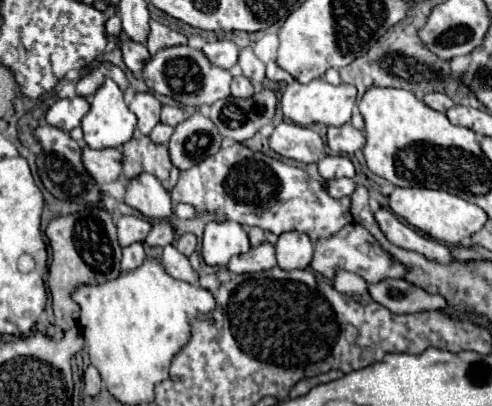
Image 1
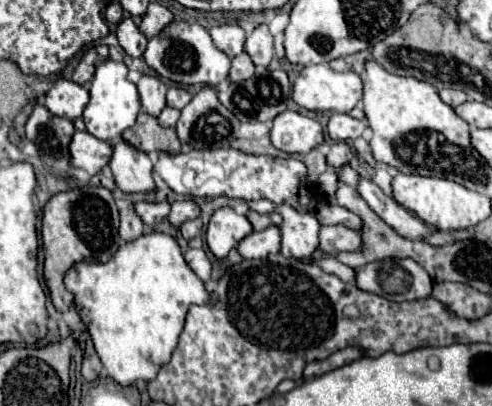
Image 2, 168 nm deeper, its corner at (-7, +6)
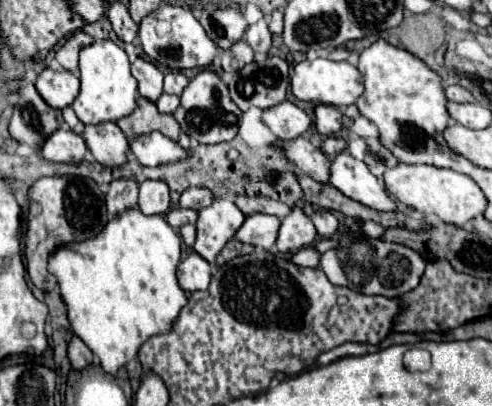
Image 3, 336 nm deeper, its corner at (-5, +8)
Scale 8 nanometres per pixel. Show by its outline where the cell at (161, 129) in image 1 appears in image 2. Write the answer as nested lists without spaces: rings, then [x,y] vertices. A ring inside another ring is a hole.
[[[165,106],[163,112],[159,114],[159,124],[161,124],[161,126],[175,126],[177,120],[179,120],[179,110],[177,110],[177,108]]]

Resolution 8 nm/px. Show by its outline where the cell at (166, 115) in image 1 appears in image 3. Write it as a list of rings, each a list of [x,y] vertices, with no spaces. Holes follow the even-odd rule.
[[[167,74],[165,76],[165,92],[167,94],[175,94],[175,96],[181,96],[181,92],[185,90],[185,86],[189,84],[189,80],[187,80],[187,76],[185,74]]]

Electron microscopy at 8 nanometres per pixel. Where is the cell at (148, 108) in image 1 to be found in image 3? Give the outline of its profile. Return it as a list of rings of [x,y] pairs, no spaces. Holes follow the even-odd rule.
[[[137,58],[131,64],[131,74],[139,84],[139,94],[151,102],[157,102],[163,94],[163,74],[147,60]]]

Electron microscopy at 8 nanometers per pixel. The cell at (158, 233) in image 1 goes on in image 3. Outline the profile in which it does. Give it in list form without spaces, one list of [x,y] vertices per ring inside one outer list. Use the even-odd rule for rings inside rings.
[[[189,188],[179,198],[179,206],[181,208],[193,208],[193,210],[207,208],[211,202],[213,202],[211,192],[205,190],[205,188]]]

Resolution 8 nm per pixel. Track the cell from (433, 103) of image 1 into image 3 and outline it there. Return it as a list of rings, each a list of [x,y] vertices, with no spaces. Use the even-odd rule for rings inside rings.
[[[447,86],[445,96],[447,96],[447,100],[453,100],[453,102],[475,102],[471,92],[467,92],[461,86]]]

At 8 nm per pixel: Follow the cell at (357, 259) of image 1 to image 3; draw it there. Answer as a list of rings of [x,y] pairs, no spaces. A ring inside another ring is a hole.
[[[319,210],[319,212],[315,212],[311,218],[313,218],[313,224],[315,224],[317,234],[319,234],[321,238],[335,238],[335,236],[337,236],[339,226],[337,226],[337,218],[335,218],[331,212]]]

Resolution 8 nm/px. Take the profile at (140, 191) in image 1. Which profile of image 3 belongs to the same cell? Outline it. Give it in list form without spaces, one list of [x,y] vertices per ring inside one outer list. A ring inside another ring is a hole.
[[[107,122],[99,126],[85,126],[81,136],[85,138],[91,154],[99,164],[103,166],[125,164],[129,152],[129,140],[117,124]]]

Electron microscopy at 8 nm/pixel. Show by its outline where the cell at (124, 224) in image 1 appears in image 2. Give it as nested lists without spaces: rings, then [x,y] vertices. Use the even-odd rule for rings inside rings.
[[[137,202],[135,210],[147,226],[155,226],[163,218],[167,218],[171,206],[169,206],[169,202]]]

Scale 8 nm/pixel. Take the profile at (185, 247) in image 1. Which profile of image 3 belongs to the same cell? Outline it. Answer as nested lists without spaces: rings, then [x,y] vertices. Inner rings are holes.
[[[177,208],[177,210],[171,210],[171,212],[167,214],[167,222],[169,222],[171,228],[179,230],[181,226],[185,226],[185,224],[189,224],[189,222],[195,222],[195,216],[197,216],[195,210],[183,210],[183,208]]]

